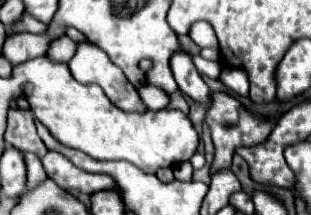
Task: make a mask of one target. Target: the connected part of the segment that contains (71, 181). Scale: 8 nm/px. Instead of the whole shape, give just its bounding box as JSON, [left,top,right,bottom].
[43,152,115,194]

